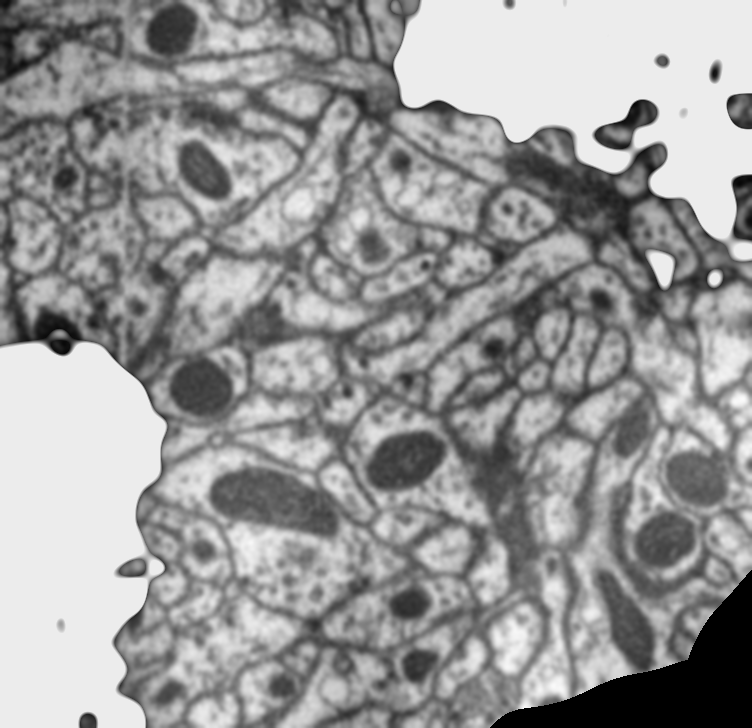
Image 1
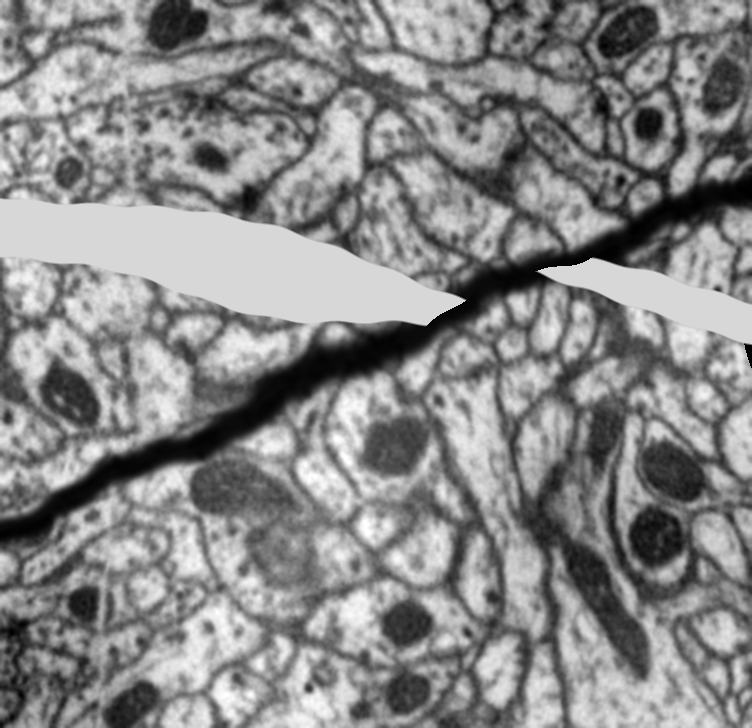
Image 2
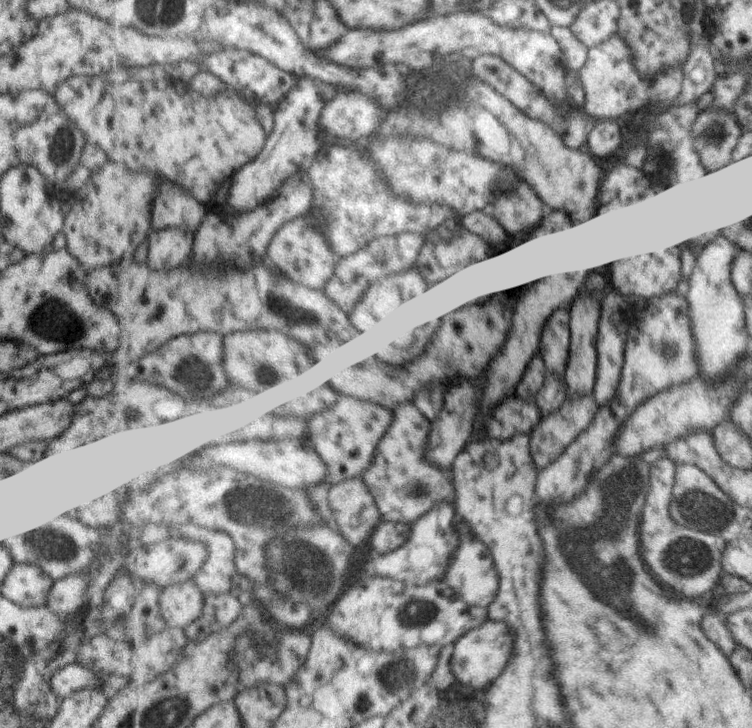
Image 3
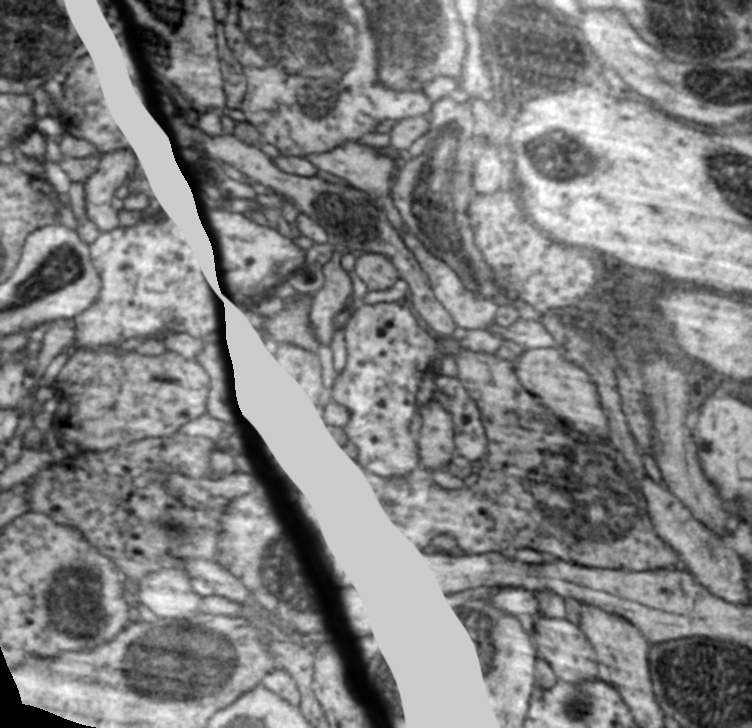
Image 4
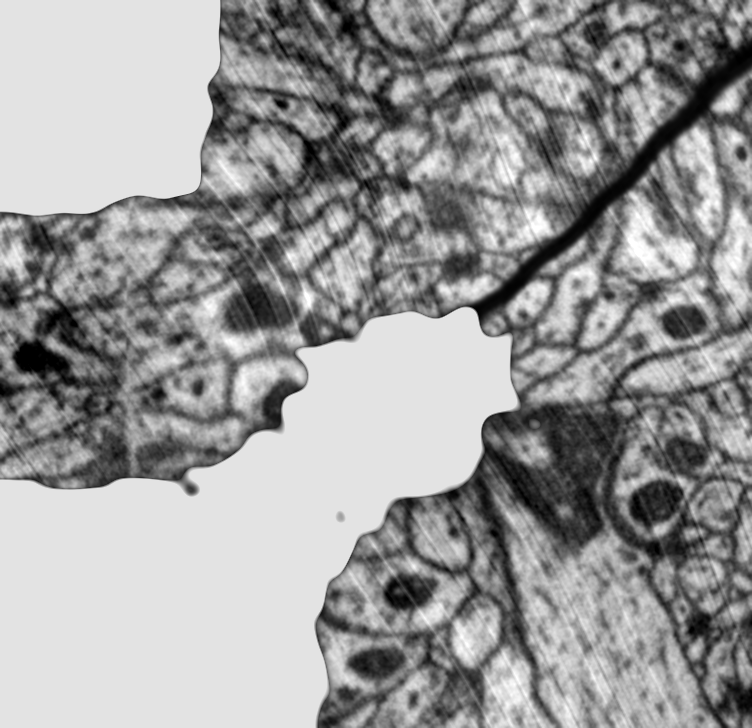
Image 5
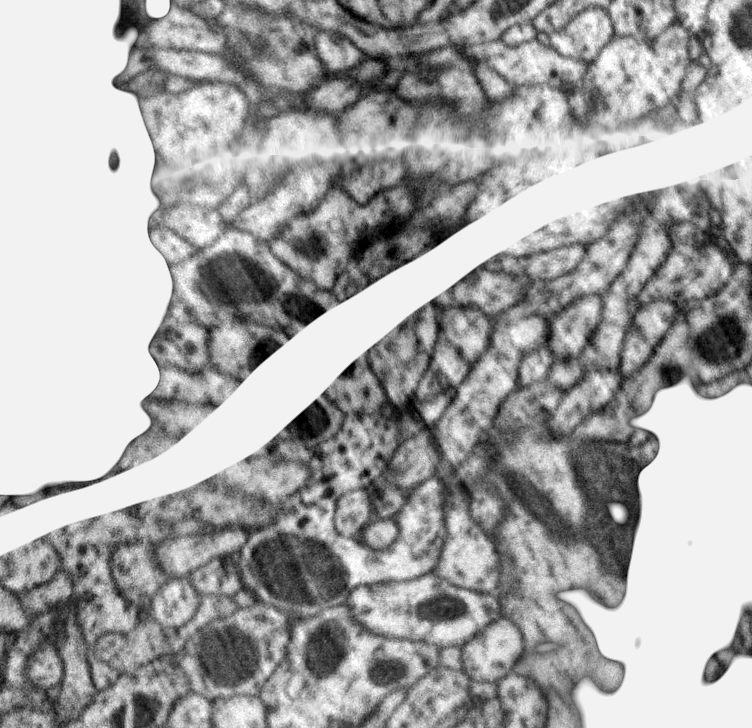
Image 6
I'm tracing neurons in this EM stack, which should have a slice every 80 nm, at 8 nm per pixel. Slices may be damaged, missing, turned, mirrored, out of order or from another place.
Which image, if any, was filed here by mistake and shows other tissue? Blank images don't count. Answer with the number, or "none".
4

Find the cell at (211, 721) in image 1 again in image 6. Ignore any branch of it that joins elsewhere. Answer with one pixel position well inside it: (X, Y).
(193, 716)

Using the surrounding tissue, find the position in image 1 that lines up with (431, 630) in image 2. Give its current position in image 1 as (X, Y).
(436, 606)

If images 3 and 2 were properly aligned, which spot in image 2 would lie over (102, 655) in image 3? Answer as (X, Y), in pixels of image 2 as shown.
(63, 634)

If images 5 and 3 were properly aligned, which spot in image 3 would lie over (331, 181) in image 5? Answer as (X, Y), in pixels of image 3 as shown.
(275, 149)

